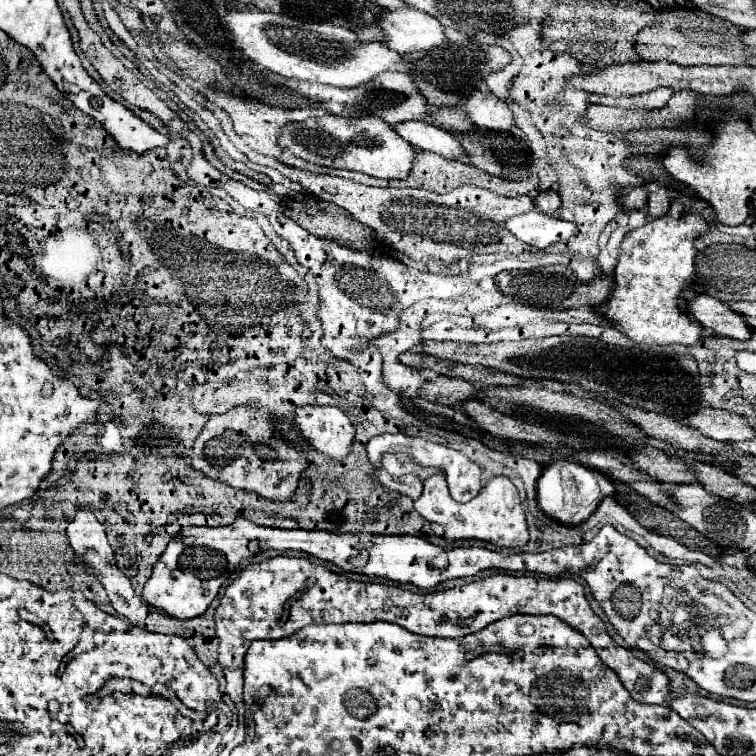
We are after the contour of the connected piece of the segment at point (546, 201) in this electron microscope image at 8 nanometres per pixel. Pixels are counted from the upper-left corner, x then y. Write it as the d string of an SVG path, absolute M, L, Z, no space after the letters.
M546 190L546 192L540 192L536 198L534 198L534 206L538 212L542 214L550 214L550 216L556 216L558 214L558 208L560 208L560 198L554 190Z

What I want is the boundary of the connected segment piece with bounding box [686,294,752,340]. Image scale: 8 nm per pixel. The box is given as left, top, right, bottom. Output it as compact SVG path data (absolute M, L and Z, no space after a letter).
M698 294L696 298L690 298L686 302L686 312L704 328L714 330L718 336L746 340L752 334L742 314L730 310L724 302L710 298L706 294Z

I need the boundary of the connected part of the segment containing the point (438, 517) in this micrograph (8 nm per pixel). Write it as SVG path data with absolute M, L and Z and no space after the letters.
M434 474L424 482L424 492L418 498L418 512L436 524L444 526L444 538L448 542L454 540L484 540L496 546L506 548L522 548L528 544L528 526L522 502L518 498L516 486L506 476L496 476L490 480L476 498L468 504L450 502L450 492L446 486L446 478L442 474Z

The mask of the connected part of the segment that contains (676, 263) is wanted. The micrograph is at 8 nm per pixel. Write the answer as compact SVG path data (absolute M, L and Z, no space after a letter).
M670 214L656 218L622 240L622 254L616 264L616 290L608 302L608 310L600 312L614 328L636 342L686 344L692 346L702 336L702 326L692 322L682 312L680 292L690 286L694 276L696 248L694 240L708 230L708 224L698 214L672 218Z

